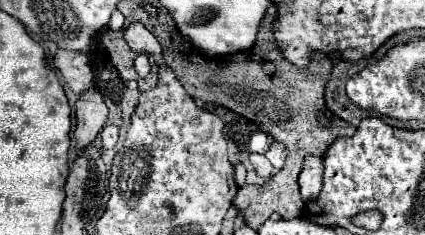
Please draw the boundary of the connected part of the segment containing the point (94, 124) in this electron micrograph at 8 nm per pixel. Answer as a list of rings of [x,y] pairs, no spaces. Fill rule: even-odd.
[[[95,88],[79,94],[79,100],[75,104],[75,116],[75,140],[79,148],[85,148],[95,140],[95,136],[103,130],[107,122],[107,104],[103,96]]]

